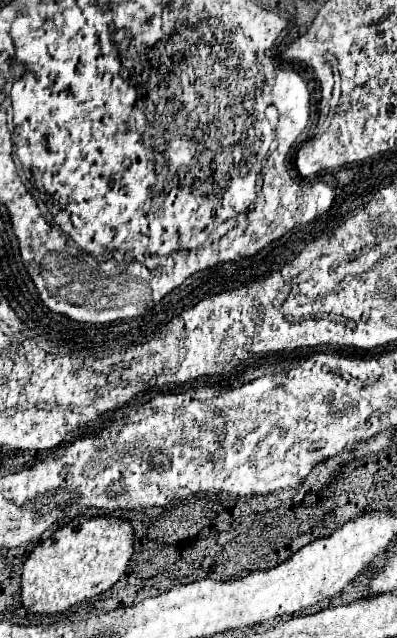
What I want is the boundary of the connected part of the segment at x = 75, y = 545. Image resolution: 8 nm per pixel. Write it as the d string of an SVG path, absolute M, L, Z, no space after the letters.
M79 516L71 524L61 526L57 532L53 532L51 538L47 538L43 544L39 544L27 558L23 566L23 592L21 602L27 610L39 612L39 614L55 614L63 612L69 606L89 600L105 590L109 590L119 576L125 572L131 556L133 556L133 526L123 518L105 518L105 516Z

